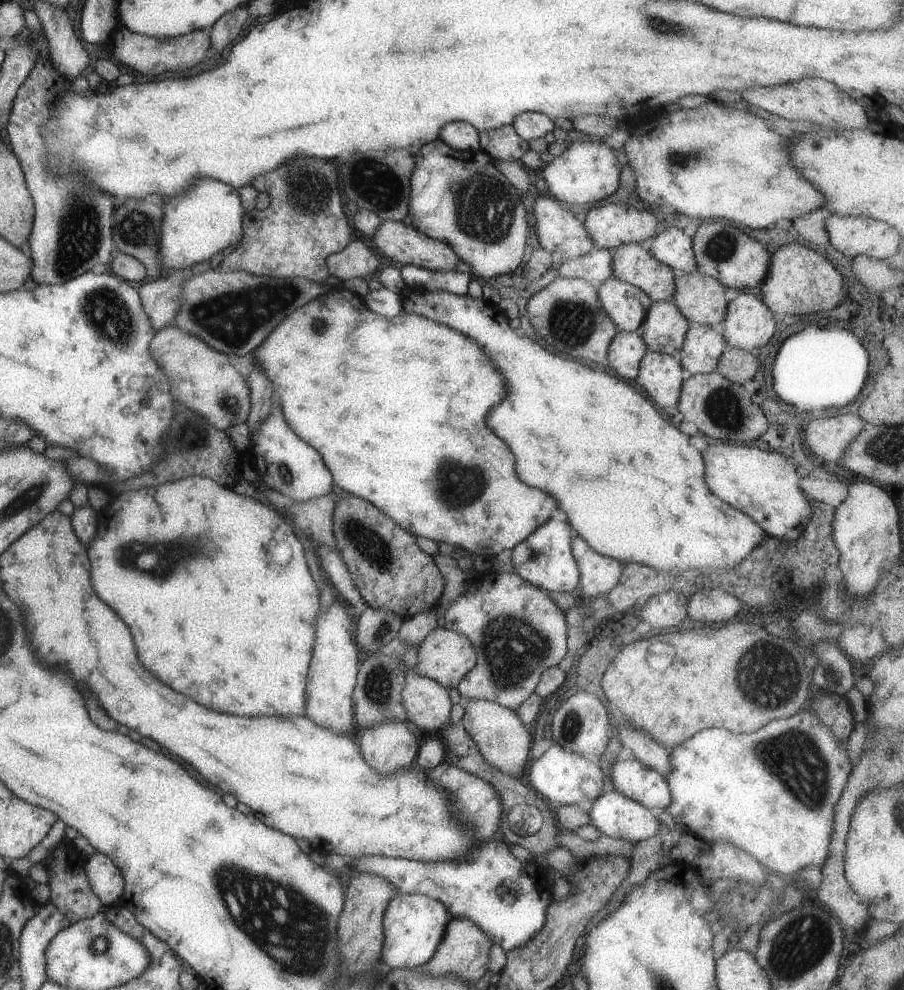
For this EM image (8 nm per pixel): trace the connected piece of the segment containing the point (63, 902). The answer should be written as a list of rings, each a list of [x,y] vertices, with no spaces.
[[[67,838],[60,839],[41,864],[48,870],[48,883],[50,890],[49,902],[53,903],[67,918],[70,923],[92,917],[103,910],[101,901],[90,887],[83,865],[86,857],[79,854],[73,846],[73,841]]]

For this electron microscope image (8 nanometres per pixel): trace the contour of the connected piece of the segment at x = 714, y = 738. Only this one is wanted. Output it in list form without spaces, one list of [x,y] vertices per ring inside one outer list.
[[[805,709],[797,711],[790,717],[767,722],[765,726],[761,726],[756,731],[747,734],[731,734],[731,732],[723,730],[723,728],[707,728],[707,730],[701,730],[701,732],[693,734],[689,740],[685,740],[683,744],[678,744],[670,748],[668,754],[670,769],[663,776],[671,795],[667,811],[671,814],[673,820],[683,828],[683,832],[697,837],[703,843],[707,844],[707,846],[717,841],[729,841],[731,844],[737,846],[737,848],[743,850],[743,852],[749,854],[749,856],[753,856],[759,864],[763,864],[771,872],[777,872],[777,874],[793,874],[793,882],[797,882],[800,880],[795,876],[797,870],[808,864],[821,866],[825,860],[834,821],[834,804],[837,802],[842,786],[845,784],[851,770],[851,764],[847,760],[844,747],[845,745],[843,744],[836,744],[831,730],[811,710]]]

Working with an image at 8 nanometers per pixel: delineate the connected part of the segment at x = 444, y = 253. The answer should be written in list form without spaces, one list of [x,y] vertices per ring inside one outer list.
[[[381,221],[371,237],[379,254],[395,264],[413,265],[430,271],[451,271],[457,260],[460,260],[447,243],[425,236],[416,227],[405,225],[401,221]]]

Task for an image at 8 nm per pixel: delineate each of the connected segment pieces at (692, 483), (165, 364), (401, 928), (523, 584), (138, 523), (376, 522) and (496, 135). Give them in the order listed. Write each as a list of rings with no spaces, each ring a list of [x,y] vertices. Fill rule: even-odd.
[[[403,289],[400,299],[403,313],[438,322],[477,340],[479,348],[489,356],[491,364],[495,364],[507,384],[507,396],[487,412],[485,424],[503,442],[507,440],[507,446],[515,456],[517,478],[521,478],[523,484],[535,486],[553,496],[557,508],[567,516],[568,525],[595,552],[621,564],[637,563],[656,571],[683,573],[733,567],[767,535],[748,516],[707,492],[699,452],[691,448],[687,436],[669,426],[653,408],[651,400],[635,392],[629,382],[562,358],[561,354],[549,354],[527,336],[517,336],[507,324],[509,319],[505,313],[482,298]]]
[[[173,324],[156,330],[148,347],[152,359],[166,374],[170,395],[179,404],[205,417],[220,431],[228,432],[231,426],[246,422],[250,411],[250,388],[243,384],[239,372],[229,364],[227,355],[213,350]]]
[[[399,893],[387,903],[383,913],[383,944],[379,962],[386,969],[411,969],[431,958],[450,918],[443,904],[421,894]]]
[[[489,572],[471,578],[471,585],[465,592],[445,609],[444,626],[450,631],[465,635],[476,652],[476,663],[456,684],[463,701],[483,699],[494,702],[509,710],[516,708],[534,692],[535,685],[544,670],[561,666],[565,656],[565,639],[568,626],[563,612],[548,596],[539,589],[513,573],[497,574]]]
[[[201,477],[159,484],[159,486],[151,486],[149,490],[141,488],[135,492],[121,492],[105,508],[100,508],[97,511],[96,520],[95,534],[87,546],[87,556],[91,562],[91,586],[93,586],[95,594],[101,598],[101,602],[105,602],[109,608],[113,608],[113,612],[125,622],[125,626],[129,628],[129,632],[133,636],[133,642],[137,648],[137,658],[149,672],[153,672],[171,690],[181,692],[183,696],[195,700],[197,704],[211,708],[211,710],[217,710],[217,712],[239,714],[239,716],[297,715],[305,717],[305,685],[307,684],[307,671],[312,656],[314,620],[319,612],[320,593],[315,588],[313,578],[309,575],[305,557],[303,557],[303,546],[295,537],[292,524],[281,512],[271,508],[263,499],[261,502],[250,499],[245,495],[234,493],[229,487],[222,487],[210,478]],[[181,532],[183,532],[183,548],[187,548],[187,554],[183,556],[183,568],[185,570],[181,570],[181,558],[175,558],[169,572],[163,572],[163,574],[141,572],[141,570],[150,570],[157,562],[155,553],[142,553],[135,560],[135,564],[140,570],[135,568],[135,574],[133,574],[131,564],[127,564],[127,556],[131,562],[135,556],[129,552],[131,544],[139,544],[139,546],[149,548],[151,542],[157,546],[157,544],[165,544],[165,540],[167,540],[167,546],[171,546],[171,544],[181,546]],[[177,574],[179,574],[179,584],[183,584],[181,590],[177,590]]]
[[[347,494],[347,497],[338,497],[332,512],[332,535],[351,580],[369,607],[387,609],[405,620],[415,613],[428,611],[437,604],[444,578],[434,565],[432,556],[419,548],[415,536],[399,528],[369,501],[351,494]]]
[[[511,125],[481,131],[478,136],[478,150],[488,154],[493,161],[518,161],[528,150],[527,141],[517,136]]]

